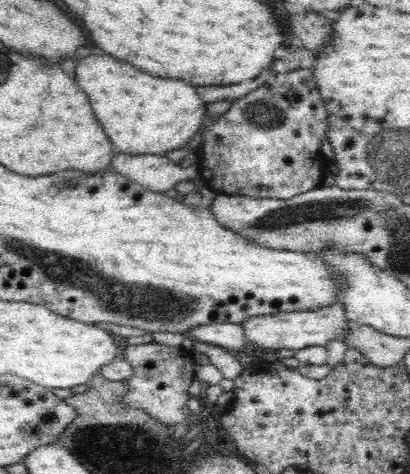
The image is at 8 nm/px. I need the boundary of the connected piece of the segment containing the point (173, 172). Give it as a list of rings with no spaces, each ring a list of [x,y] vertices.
[[[115,153],[112,155],[109,168],[121,174],[146,190],[164,193],[179,182],[192,180],[200,173],[200,163],[182,167],[162,155],[131,155]]]

